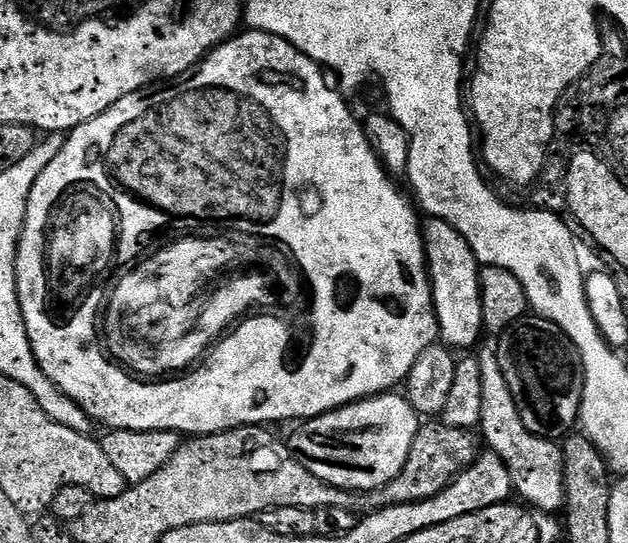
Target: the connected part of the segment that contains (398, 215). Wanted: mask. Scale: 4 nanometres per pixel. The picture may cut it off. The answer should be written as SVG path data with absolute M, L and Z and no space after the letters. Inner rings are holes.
M246 29L235 34L232 38L215 47L197 68L185 76L181 81L170 81L165 85L151 85L143 87L141 91L132 93L116 105L109 107L100 117L88 121L84 125L75 127L65 136L60 153L48 161L48 169L36 177L36 185L32 185L28 205L26 206L26 220L22 226L22 236L18 239L18 256L16 257L16 289L20 309L24 317L24 325L28 333L28 341L32 345L32 353L44 369L44 373L71 399L79 403L95 424L103 423L103 428L111 431L176 431L186 437L200 435L215 435L221 431L230 431L233 427L252 427L255 425L275 425L285 419L305 421L315 419L318 415L326 415L329 411L336 411L350 403L371 398L375 395L390 393L395 390L397 383L405 384L410 377L410 371L419 366L420 360L426 352L431 350L440 339L438 328L438 313L435 310L434 289L428 264L426 261L426 240L423 228L418 227L418 215L414 212L415 204L402 196L389 171L382 165L375 150L371 136L358 124L356 116L350 112L345 103L343 92L330 88L327 72L317 63L310 60L300 49L296 49L284 37L276 37L267 31ZM193 231L210 231L210 235L193 235ZM282 339L286 342L286 359L282 359Z

